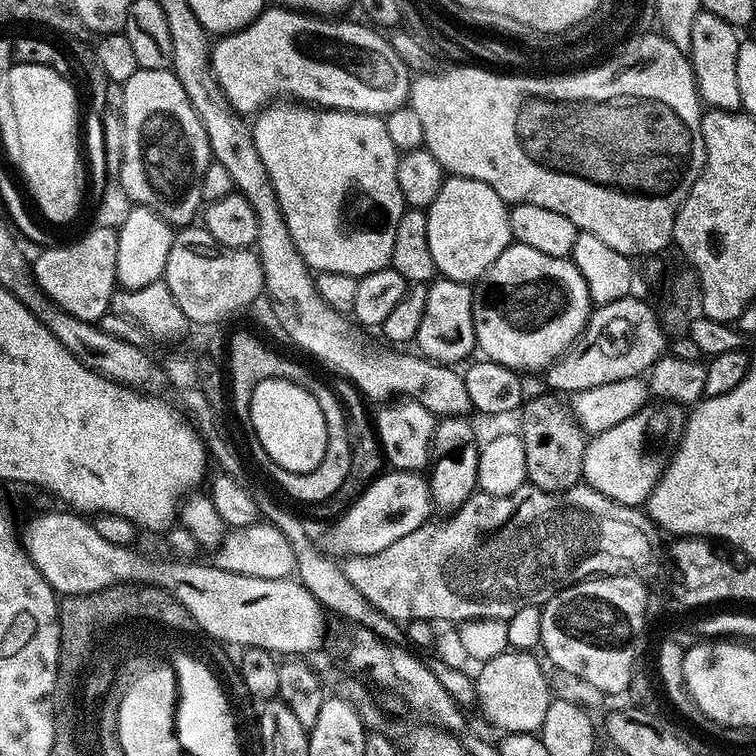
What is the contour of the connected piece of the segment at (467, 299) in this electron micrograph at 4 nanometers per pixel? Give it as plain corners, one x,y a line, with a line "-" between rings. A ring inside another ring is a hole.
436,278
428,284
426,294
426,314
422,314
422,326
418,326
415,347
420,347
428,360
444,364
467,361
468,355
476,348
474,318
472,317
473,289
463,280
-
424,351
424,352
423,352

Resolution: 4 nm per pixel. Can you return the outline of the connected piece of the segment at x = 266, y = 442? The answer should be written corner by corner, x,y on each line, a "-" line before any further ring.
275,376
259,381
250,398
249,420
250,428
256,431
255,443
260,444
266,454
277,466
286,473
309,473
320,465
326,454
326,418
318,402
303,386
294,381
286,381

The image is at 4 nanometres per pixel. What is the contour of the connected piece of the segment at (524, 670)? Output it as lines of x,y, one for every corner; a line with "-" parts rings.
507,650
479,665
480,673
474,676
476,696
484,704
491,718
505,733
539,733
546,722
546,710
554,699
553,689
548,688
544,668
535,660
531,651

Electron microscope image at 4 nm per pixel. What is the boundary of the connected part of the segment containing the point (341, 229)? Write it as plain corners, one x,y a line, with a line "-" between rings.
312,106
265,109
251,125
262,166
270,174
278,206
294,246
316,272
350,274
357,278
389,267
394,250
394,230
404,217
406,205
398,186
398,162
401,153
390,142
379,115
370,112
317,110

